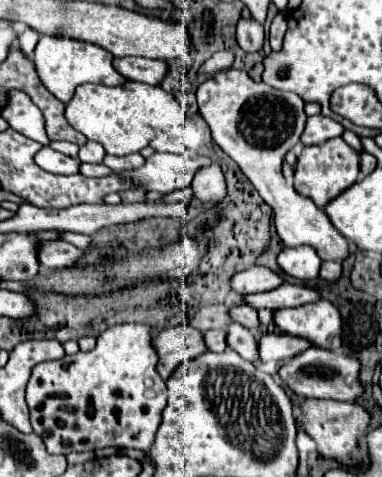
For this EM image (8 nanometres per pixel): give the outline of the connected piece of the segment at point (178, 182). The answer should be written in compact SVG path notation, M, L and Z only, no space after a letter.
M152 154L146 164L132 172L122 172L122 176L132 176L144 184L142 190L156 190L168 194L178 188L188 188L196 172L204 166L210 166L212 160L206 156L182 156L182 154Z

